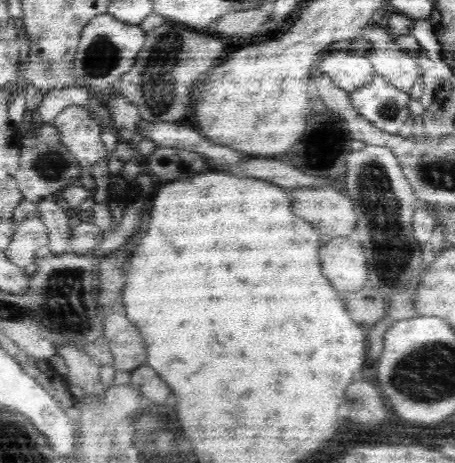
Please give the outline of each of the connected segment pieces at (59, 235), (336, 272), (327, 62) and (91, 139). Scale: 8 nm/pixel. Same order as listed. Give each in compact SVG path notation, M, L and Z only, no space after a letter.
M48 195L37 202L36 213L48 229L48 248L52 253L72 253L69 246L72 214L58 205L57 195Z
M346 236L334 238L320 248L324 276L336 290L356 290L366 282L366 258L360 242Z
M329 51L323 54L318 71L328 75L349 93L355 88L367 85L377 74L366 56L346 51Z
M73 105L62 110L52 122L52 126L58 129L57 140L70 149L70 153L76 157L76 161L82 167L82 174L80 174L79 178L83 177L83 175L91 175L91 168L107 154L106 147L104 147L100 137L102 136L103 127L100 125L102 121L98 118L91 118L90 112L86 108Z

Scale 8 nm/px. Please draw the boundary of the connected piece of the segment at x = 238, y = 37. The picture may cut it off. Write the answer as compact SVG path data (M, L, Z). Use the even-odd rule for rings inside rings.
M268 8L230 11L215 20L212 30L228 42L239 43L252 36L273 32L270 27L265 26L269 18L270 10Z

